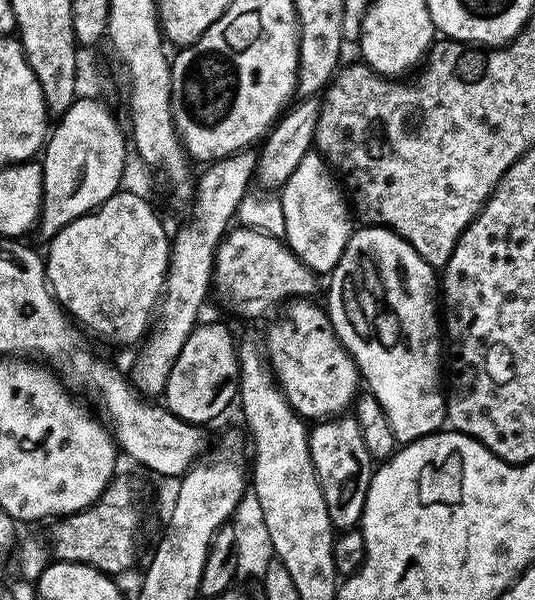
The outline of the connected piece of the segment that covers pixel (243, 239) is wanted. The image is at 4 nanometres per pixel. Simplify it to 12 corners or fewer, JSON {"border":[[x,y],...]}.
{"border":[[238,225],[212,287],[236,314],[314,297],[319,276],[281,238]]}

